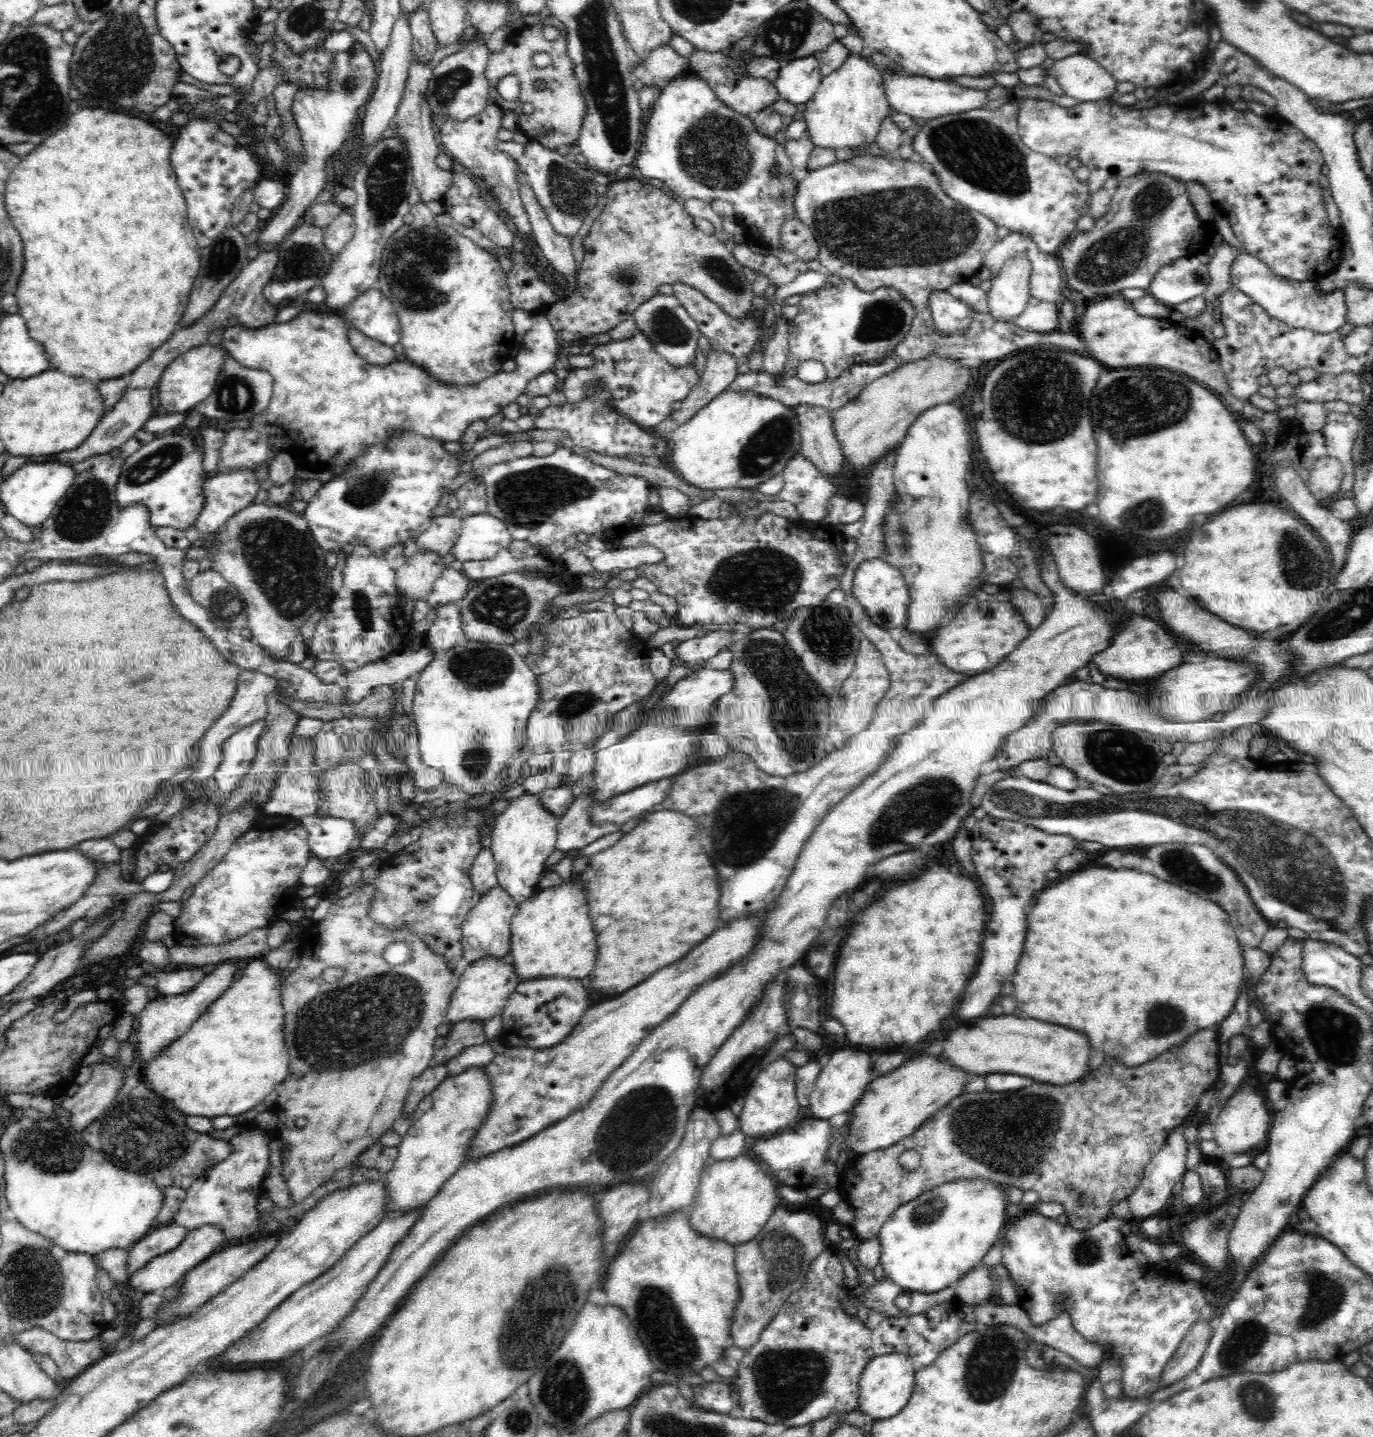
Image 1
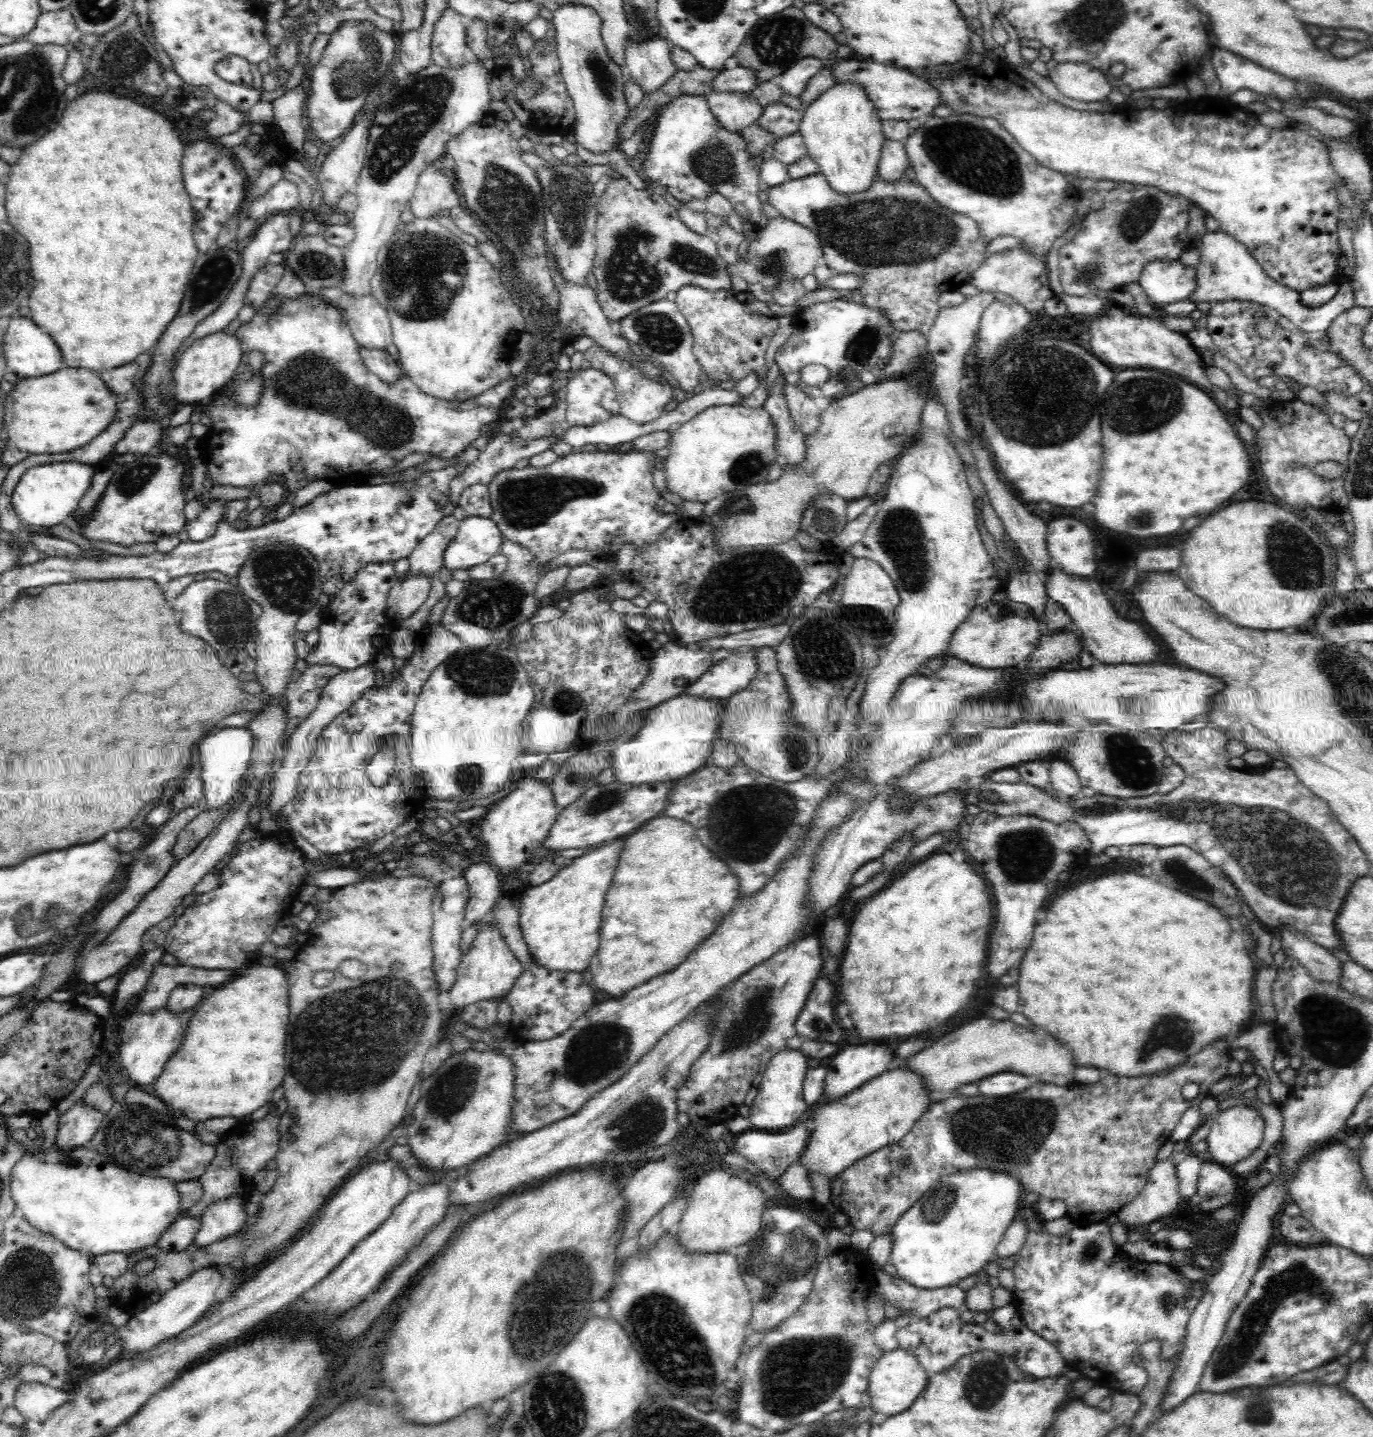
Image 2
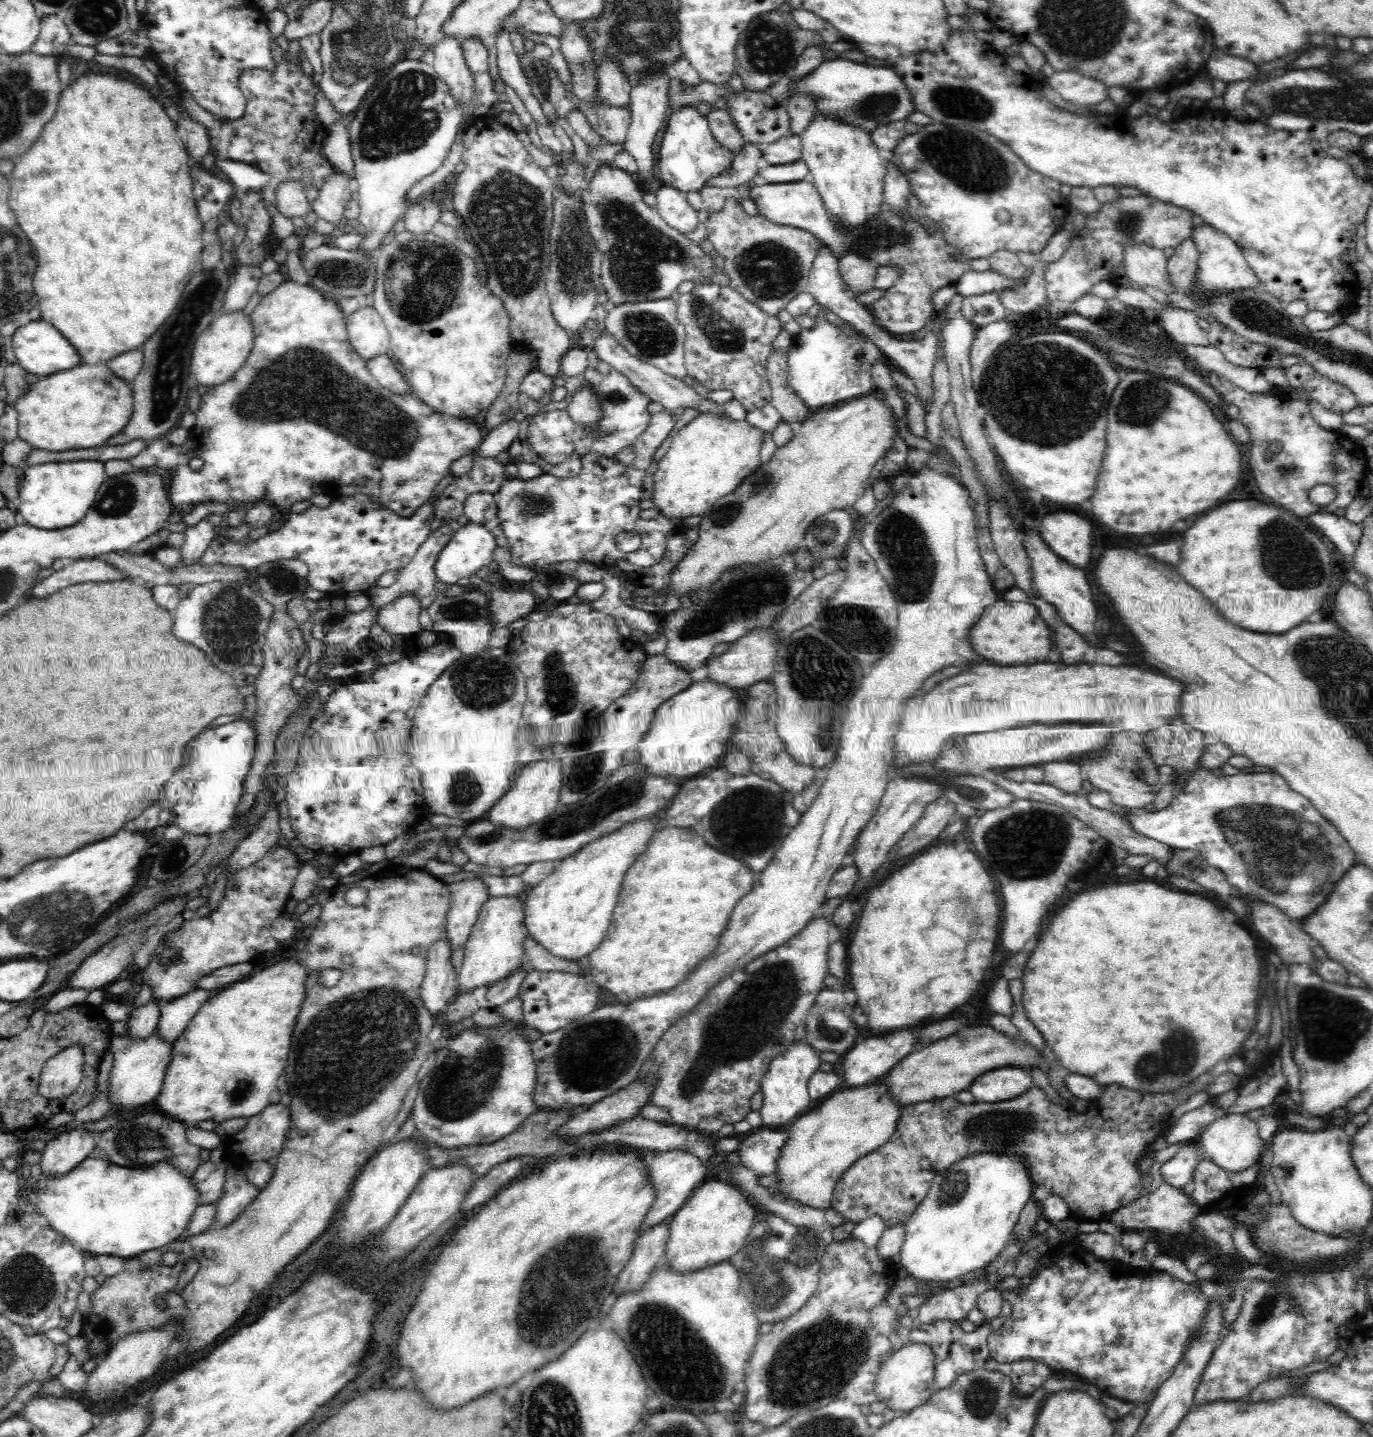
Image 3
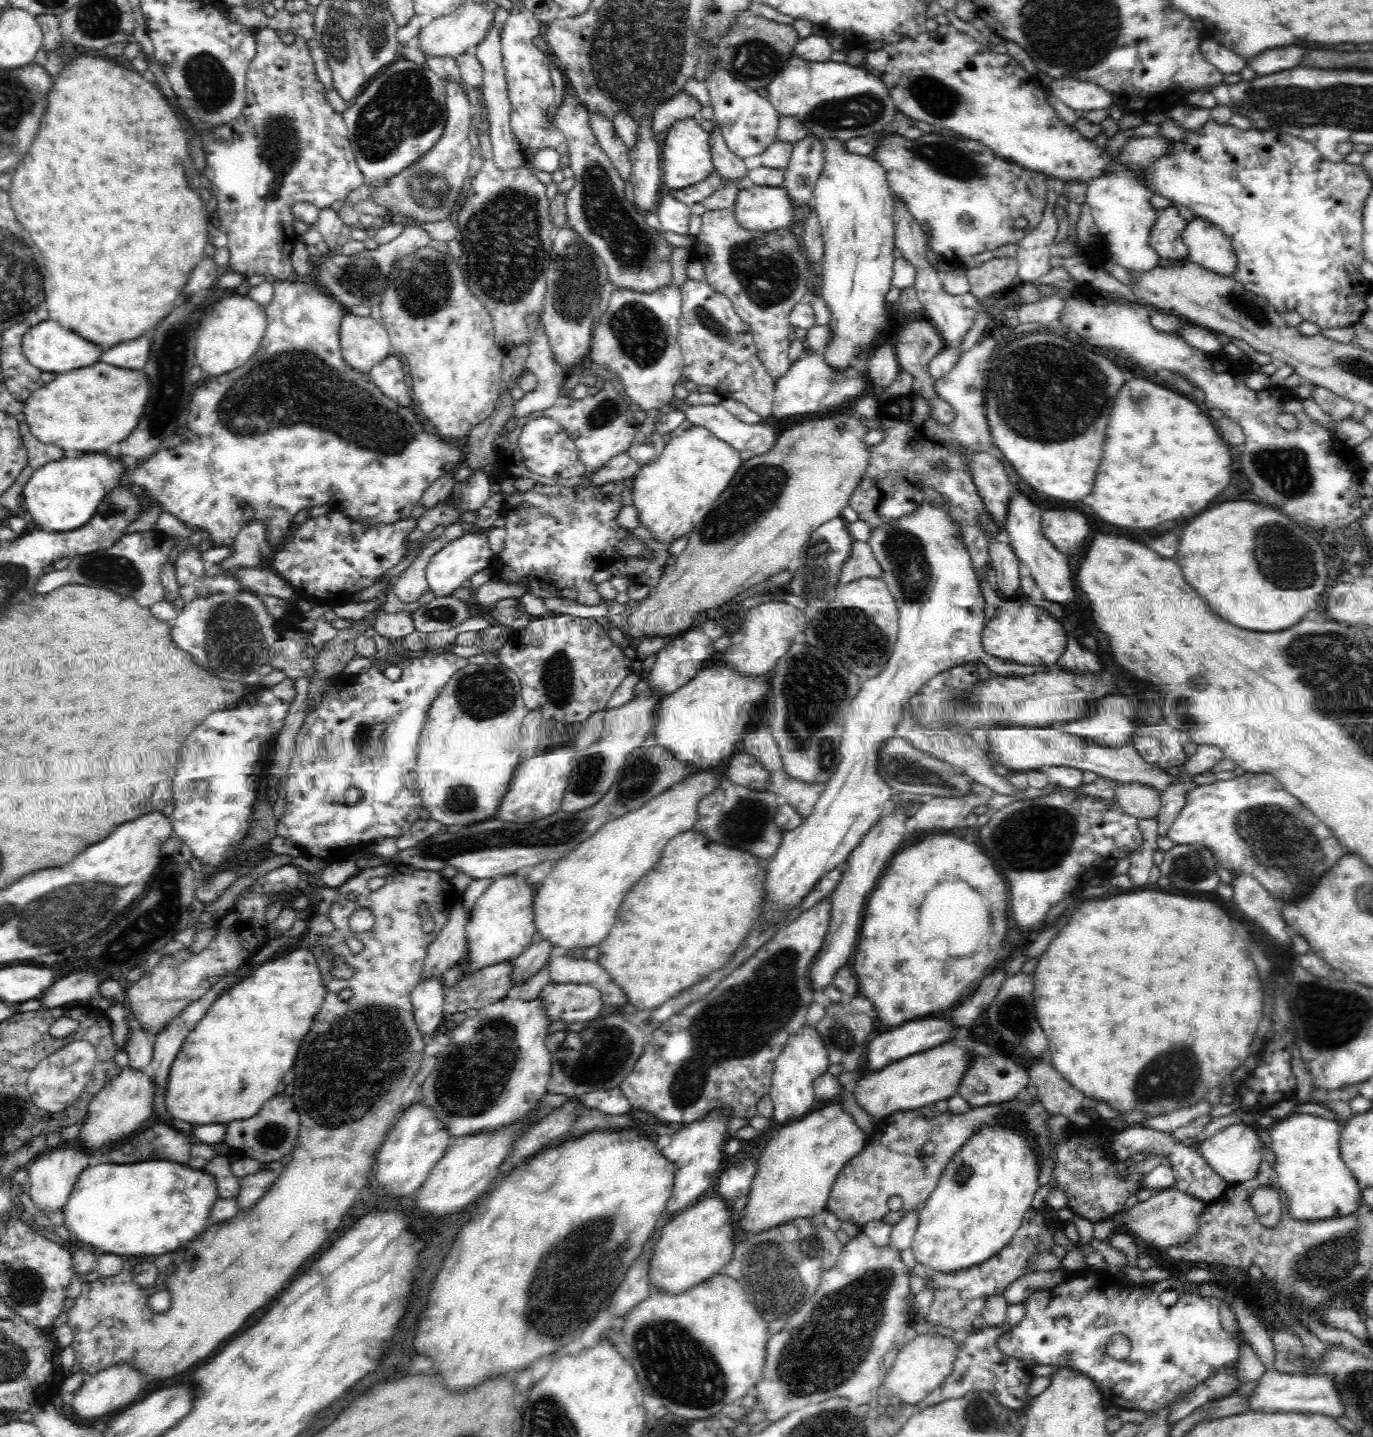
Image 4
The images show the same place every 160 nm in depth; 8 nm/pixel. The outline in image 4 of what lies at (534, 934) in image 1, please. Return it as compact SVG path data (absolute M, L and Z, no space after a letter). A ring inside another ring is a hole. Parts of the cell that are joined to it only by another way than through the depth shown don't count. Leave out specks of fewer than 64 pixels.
M700 771L690 775L690 778L678 782L660 796L644 804L640 809L615 818L602 825L590 838L576 845L560 861L556 862L552 872L535 887L534 925L541 934L541 939L546 939L550 944L565 948L566 951L578 947L599 945L610 934L616 914L624 902L628 890L644 876L648 870L656 866L660 860L664 846L676 834L692 829L698 815L698 803L719 786L720 776L711 771Z

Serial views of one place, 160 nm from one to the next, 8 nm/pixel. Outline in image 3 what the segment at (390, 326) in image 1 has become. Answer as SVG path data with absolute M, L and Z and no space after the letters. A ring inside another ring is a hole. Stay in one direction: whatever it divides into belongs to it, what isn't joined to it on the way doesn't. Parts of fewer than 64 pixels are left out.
M362 303L358 311L345 316L345 319L350 344L360 358L368 361L370 358L380 356L380 354L389 354L390 335L388 329L373 307L368 307Z

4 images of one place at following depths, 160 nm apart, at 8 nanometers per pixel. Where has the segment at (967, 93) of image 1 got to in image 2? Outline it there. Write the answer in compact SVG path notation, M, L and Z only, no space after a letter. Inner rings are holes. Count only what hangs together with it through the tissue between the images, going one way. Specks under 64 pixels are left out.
M857 58L843 59L839 62L831 63L831 73L837 84L840 82L853 82L863 86L869 101L875 106L877 115L884 120L912 120L919 116L932 115L932 111L941 104L940 92L935 89L924 78L912 74L907 69L897 69L890 65L883 65L874 61L859 61Z

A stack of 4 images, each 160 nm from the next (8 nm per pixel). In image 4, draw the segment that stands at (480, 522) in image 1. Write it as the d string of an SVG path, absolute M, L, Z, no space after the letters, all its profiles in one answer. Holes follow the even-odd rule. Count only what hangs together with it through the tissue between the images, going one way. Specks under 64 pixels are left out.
M485 531L464 533L460 538L449 542L442 550L432 555L425 568L425 577L429 589L435 598L451 596L456 588L462 586L464 580L470 579L472 574L485 568L491 568L496 563L496 556L490 549Z

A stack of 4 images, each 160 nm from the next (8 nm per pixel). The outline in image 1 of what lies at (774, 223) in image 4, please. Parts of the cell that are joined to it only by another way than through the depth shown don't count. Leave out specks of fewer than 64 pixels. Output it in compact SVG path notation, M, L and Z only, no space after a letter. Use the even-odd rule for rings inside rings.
M889 154L882 156L857 155L848 160L836 161L830 166L809 171L803 176L796 189L793 198L795 214L809 229L815 232L817 243L819 244L819 261L822 264L826 274L838 275L844 279L850 279L854 285L862 291L875 292L878 288L896 289L908 302L912 303L914 313L918 314L920 310L929 308L929 298L932 292L936 290L948 290L950 286L962 282L968 282L973 276L976 276L981 270L986 254L995 246L1000 239L996 234L996 225L983 214L970 210L955 200L952 200L940 186L937 176L930 170L922 167L914 161L894 158Z

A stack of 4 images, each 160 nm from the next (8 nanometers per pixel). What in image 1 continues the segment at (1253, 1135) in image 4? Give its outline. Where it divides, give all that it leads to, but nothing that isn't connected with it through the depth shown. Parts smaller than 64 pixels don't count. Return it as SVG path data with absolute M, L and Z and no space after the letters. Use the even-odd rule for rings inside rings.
M1248 1083L1240 1085L1220 1110L1213 1123L1213 1139L1222 1148L1219 1161L1236 1154L1253 1153L1263 1148L1273 1121L1273 1114L1266 1108L1260 1093L1253 1085Z

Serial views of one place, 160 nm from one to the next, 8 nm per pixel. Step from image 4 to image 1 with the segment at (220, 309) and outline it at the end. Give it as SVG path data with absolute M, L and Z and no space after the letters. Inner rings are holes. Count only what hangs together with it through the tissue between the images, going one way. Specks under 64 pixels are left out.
M203 344L188 350L175 358L164 370L159 379L159 407L160 413L185 413L196 404L208 398L214 390L216 380L220 375L220 368L224 364L223 345Z

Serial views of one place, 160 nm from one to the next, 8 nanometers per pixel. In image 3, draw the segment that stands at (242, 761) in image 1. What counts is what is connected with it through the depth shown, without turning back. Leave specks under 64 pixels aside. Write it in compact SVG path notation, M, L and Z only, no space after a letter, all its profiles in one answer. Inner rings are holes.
M236 720L216 726L216 728L204 728L192 742L188 742L184 750L184 762L180 768L174 770L174 776L166 782L167 808L171 810L171 822L188 834L201 834L210 836L210 840L217 839L225 833L238 812L238 804L243 796L243 784L246 774L250 772L252 760L254 759L256 747L256 734L253 726L247 720Z

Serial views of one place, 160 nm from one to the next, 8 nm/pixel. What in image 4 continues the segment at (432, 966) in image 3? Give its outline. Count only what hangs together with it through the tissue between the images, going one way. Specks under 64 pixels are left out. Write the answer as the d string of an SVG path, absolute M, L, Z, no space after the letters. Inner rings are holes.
M442 976L421 980L411 992L412 1014L416 1028L427 1041L438 1033L436 1028L444 1019L442 1006L444 1004L444 989Z

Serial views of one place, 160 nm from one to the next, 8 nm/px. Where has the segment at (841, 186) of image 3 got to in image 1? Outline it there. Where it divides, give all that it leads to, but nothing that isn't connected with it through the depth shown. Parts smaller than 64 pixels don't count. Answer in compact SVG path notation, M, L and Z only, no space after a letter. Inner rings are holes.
M849 56L838 70L821 78L818 90L806 103L803 120L806 136L812 144L831 148L834 152L860 152L862 148L876 142L880 124L891 108L887 103L881 69L868 57Z

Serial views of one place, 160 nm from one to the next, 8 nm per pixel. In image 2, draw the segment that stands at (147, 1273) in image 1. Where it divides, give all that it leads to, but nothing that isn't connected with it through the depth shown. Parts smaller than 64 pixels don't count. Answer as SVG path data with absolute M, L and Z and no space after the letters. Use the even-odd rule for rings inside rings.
M240 1193L210 1204L201 1217L201 1228L193 1244L208 1246L239 1232L246 1222L246 1200L245 1194Z

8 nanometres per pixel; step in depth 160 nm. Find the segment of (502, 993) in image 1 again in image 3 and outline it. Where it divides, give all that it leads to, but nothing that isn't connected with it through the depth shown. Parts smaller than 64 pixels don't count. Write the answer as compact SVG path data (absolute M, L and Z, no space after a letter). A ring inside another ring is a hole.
M522 895L489 896L480 907L476 922L472 925L463 948L463 963L457 971L458 992L492 986L495 982L505 979L517 968L527 965L523 945L527 935Z

